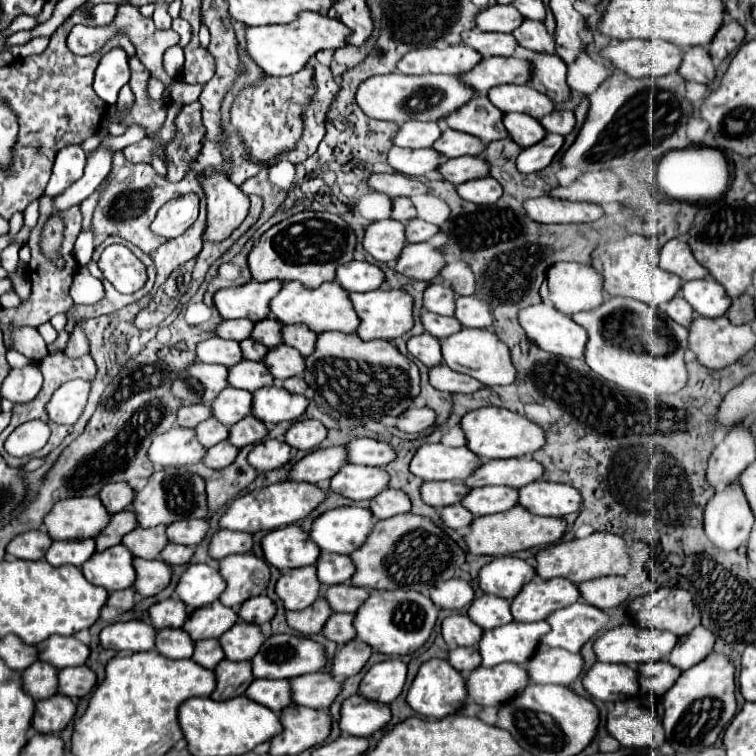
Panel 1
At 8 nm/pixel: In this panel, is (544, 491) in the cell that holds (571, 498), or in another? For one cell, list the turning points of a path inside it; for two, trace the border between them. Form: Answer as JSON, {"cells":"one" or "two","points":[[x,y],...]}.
{"cells":"one","points":[[558,495]]}

